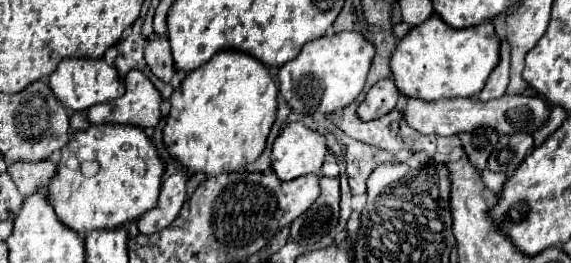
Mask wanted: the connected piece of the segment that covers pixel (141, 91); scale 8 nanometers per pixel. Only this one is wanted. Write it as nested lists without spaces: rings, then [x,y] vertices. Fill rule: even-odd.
[[[131,69],[125,77],[125,95],[109,103],[93,105],[87,111],[87,119],[95,125],[123,123],[153,129],[163,117],[163,105],[165,99],[161,97],[159,89],[151,83],[151,79],[143,71]]]

